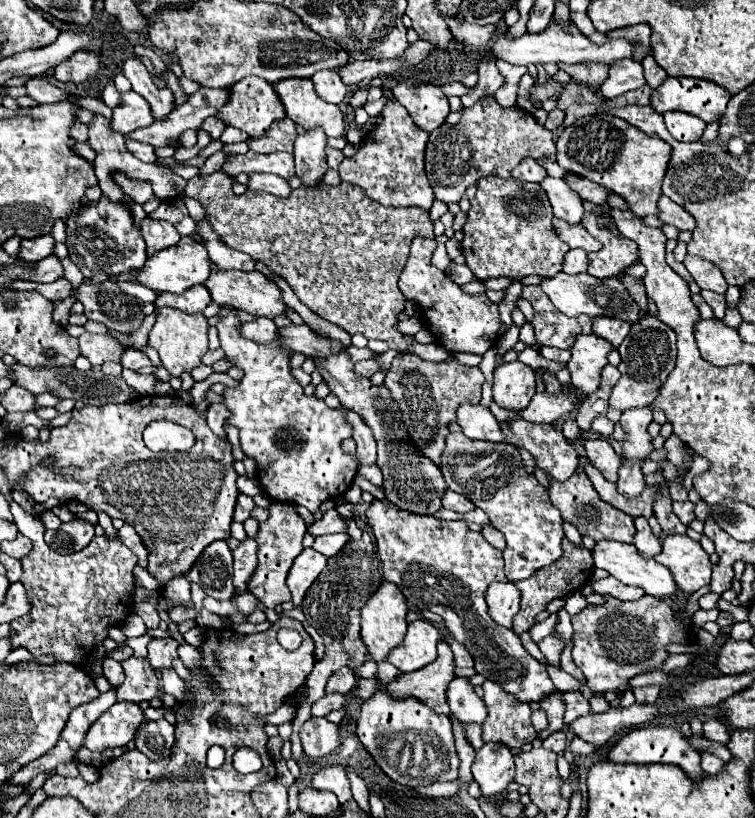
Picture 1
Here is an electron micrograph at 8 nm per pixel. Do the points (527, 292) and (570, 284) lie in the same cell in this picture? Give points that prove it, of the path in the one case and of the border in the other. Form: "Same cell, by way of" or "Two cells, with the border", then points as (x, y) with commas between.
Two cells, with the border (540, 286), (542, 291), (550, 298), (551, 304), (554, 304), (555, 310), (571, 318), (588, 316), (592, 319)

